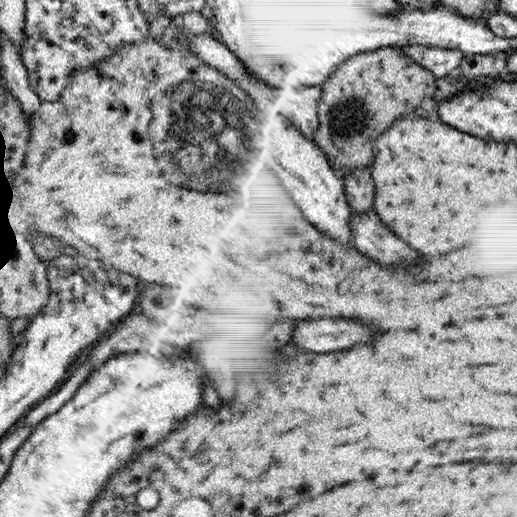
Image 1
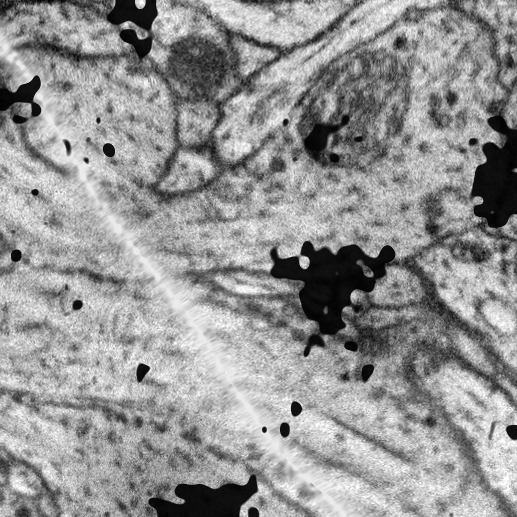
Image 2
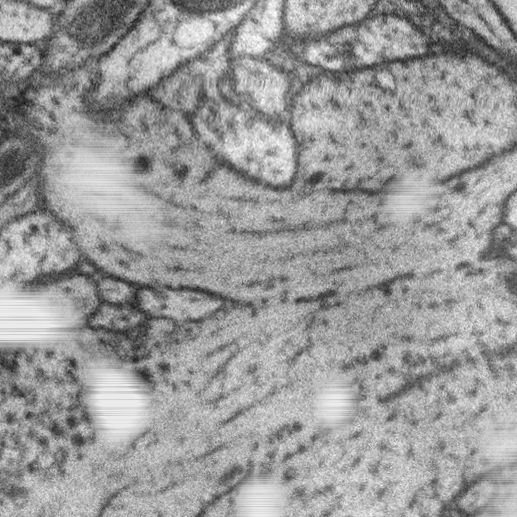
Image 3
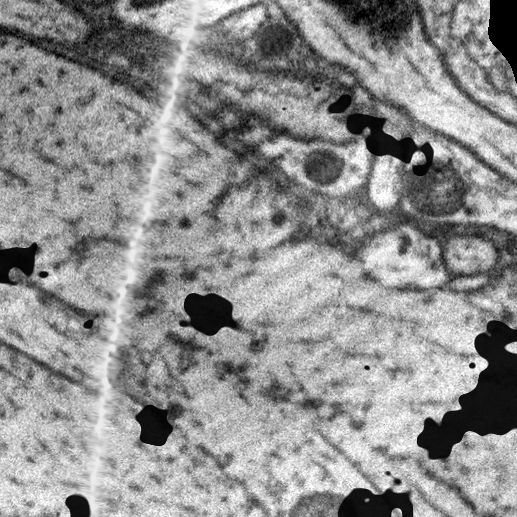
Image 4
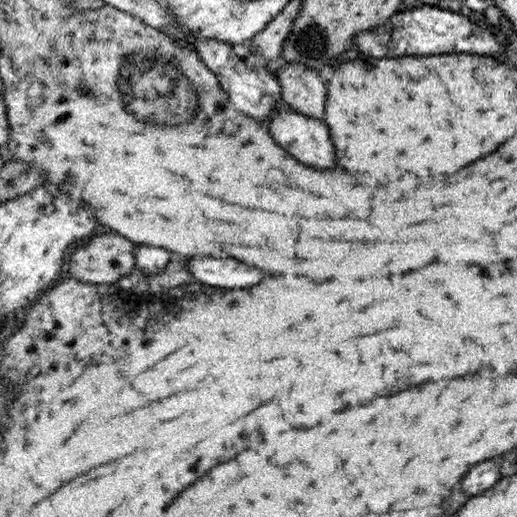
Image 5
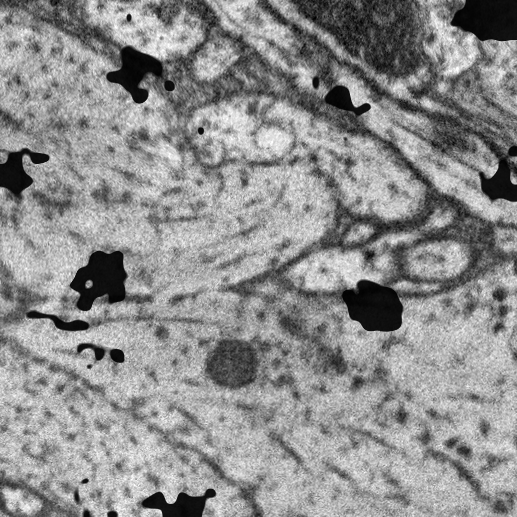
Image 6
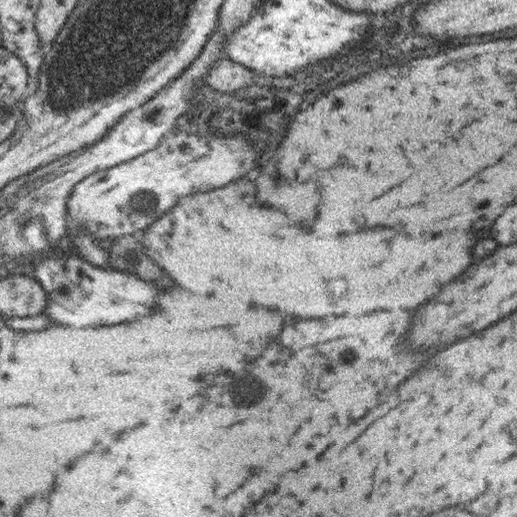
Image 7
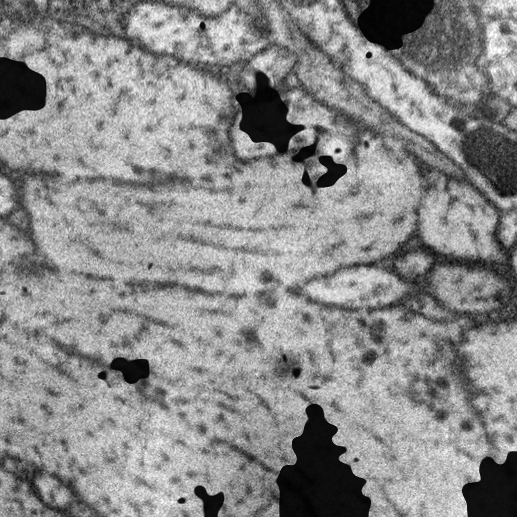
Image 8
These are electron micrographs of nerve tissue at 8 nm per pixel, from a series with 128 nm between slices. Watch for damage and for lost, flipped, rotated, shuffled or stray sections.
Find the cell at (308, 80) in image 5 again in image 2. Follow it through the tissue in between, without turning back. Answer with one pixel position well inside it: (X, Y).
(194, 122)

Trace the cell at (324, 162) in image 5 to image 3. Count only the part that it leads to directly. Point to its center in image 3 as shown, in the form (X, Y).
(268, 151)

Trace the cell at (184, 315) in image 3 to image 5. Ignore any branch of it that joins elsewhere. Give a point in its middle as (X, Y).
(232, 274)

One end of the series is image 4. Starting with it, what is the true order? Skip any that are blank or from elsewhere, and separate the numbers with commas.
4, 7, 6, 8, 3, 5, 2, 1

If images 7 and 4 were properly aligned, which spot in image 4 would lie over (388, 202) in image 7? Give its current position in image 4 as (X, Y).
(84, 204)

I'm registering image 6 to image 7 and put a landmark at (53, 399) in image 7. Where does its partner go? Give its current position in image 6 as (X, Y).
(414, 367)

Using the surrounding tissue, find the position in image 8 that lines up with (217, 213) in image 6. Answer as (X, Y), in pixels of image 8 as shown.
(266, 206)

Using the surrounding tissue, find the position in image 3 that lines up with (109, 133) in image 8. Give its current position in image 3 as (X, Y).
(406, 146)

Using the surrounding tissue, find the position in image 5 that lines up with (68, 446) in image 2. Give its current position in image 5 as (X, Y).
(441, 434)

